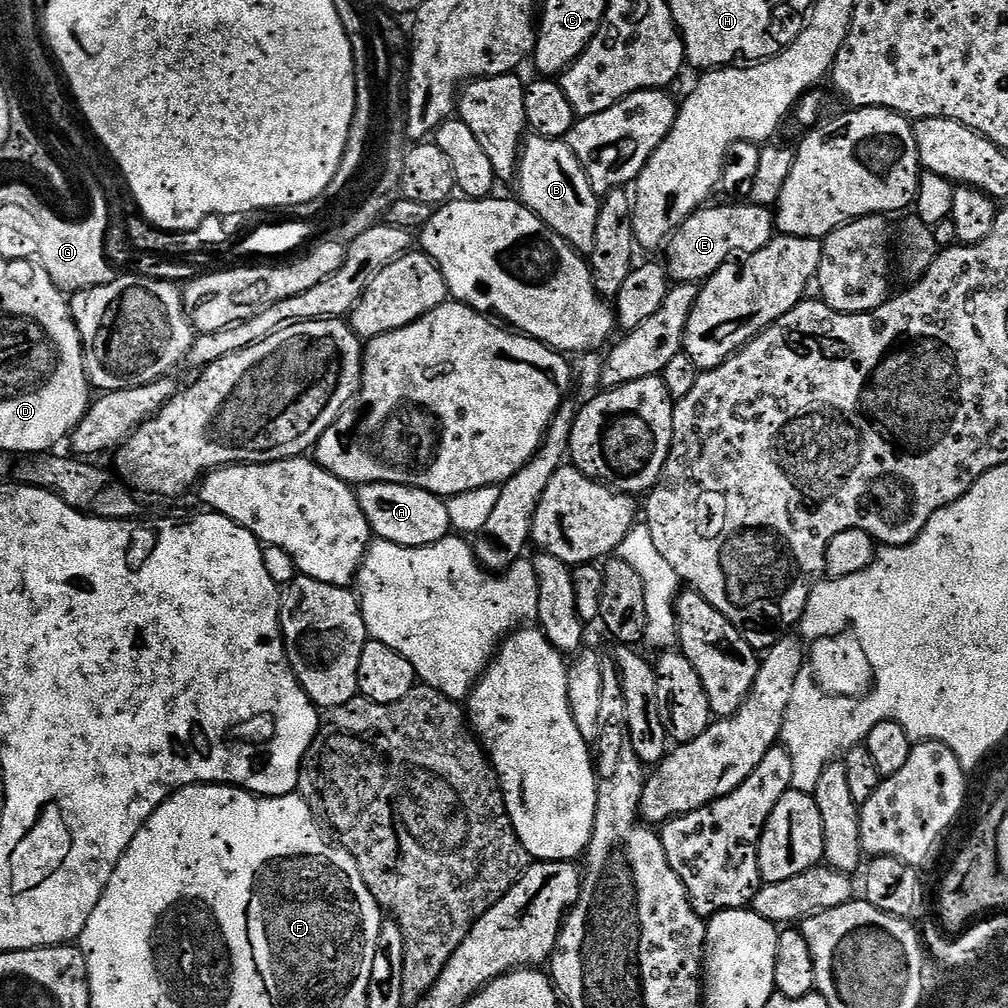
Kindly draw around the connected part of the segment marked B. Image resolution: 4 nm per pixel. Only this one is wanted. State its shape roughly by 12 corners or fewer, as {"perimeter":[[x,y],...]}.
{"perimeter":[[529,135],[519,199],[591,254],[601,197],[563,139]]}

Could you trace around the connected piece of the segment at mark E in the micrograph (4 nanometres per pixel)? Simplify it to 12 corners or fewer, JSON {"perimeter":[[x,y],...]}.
{"perimeter":[[751,202],[705,206],[667,241],[673,281],[703,282],[774,235]]}

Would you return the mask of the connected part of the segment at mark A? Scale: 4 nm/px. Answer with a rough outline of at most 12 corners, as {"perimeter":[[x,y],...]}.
{"perimeter":[[405,484],[355,489],[376,540],[407,548],[453,531],[447,503]]}

